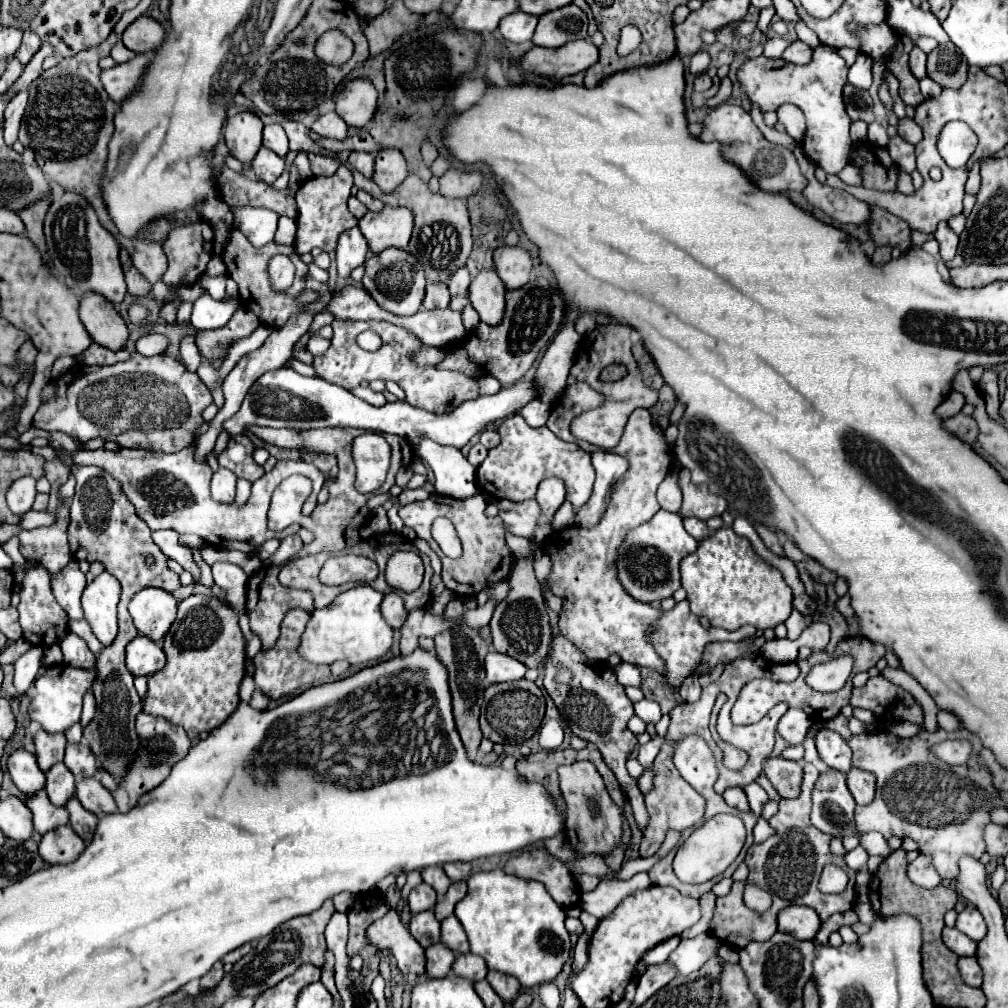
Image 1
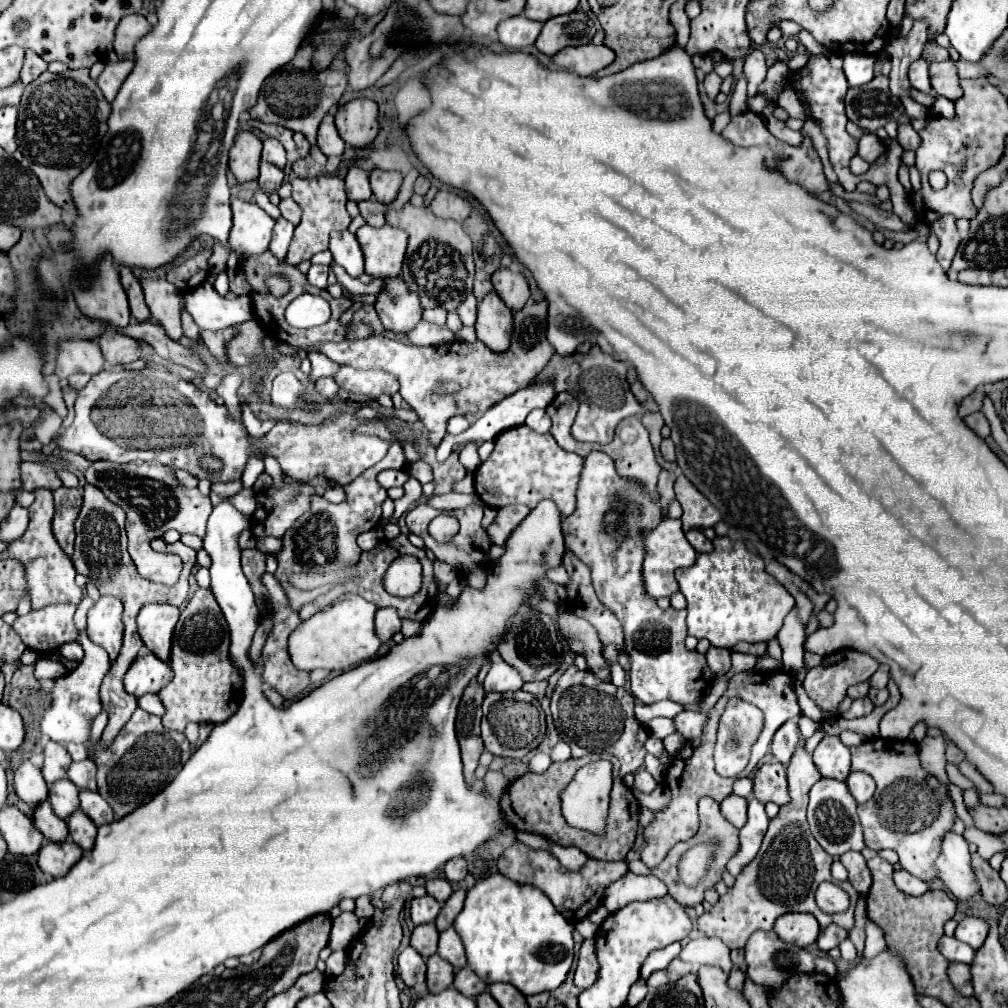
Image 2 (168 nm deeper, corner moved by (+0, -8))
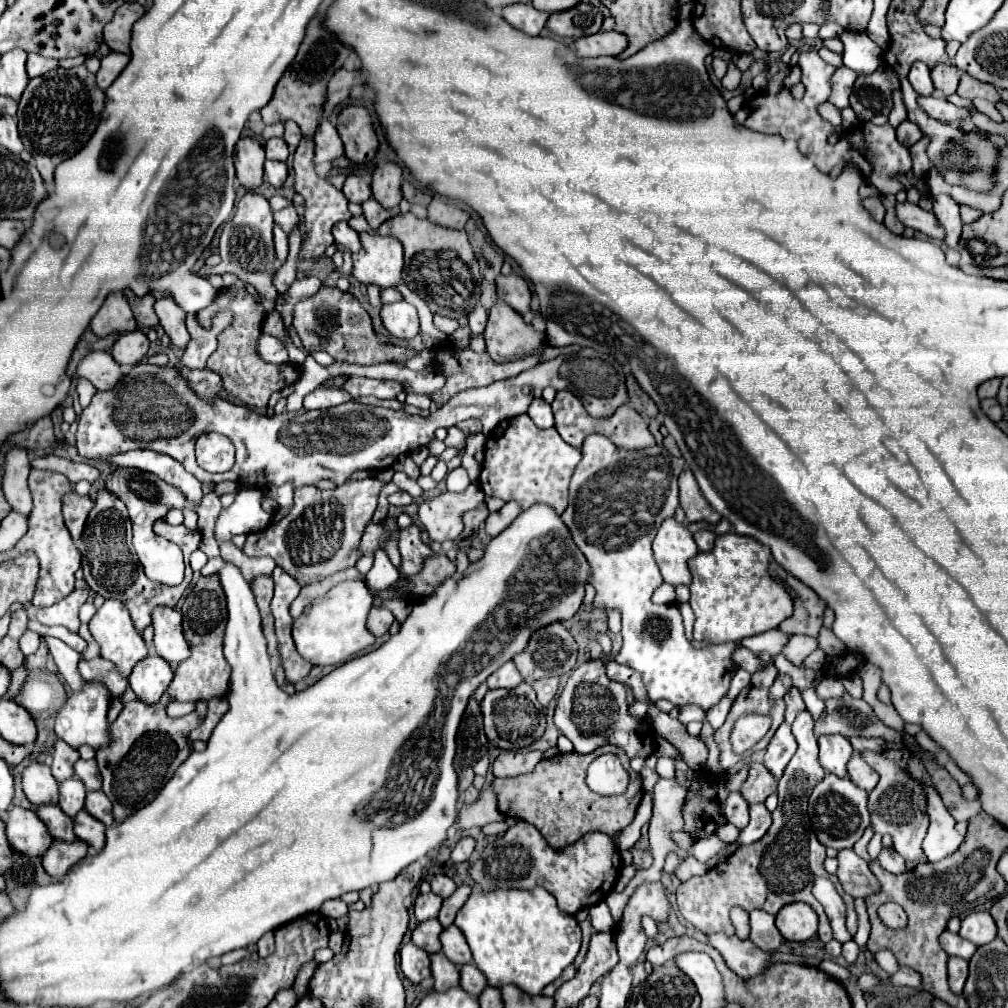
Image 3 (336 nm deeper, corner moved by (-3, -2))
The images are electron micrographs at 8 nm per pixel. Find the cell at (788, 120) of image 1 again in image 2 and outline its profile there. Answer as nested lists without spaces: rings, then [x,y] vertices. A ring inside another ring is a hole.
[[[786,86],[786,88],[782,90],[782,94],[780,94],[780,98],[778,98],[778,106],[782,106],[792,118],[802,118],[802,120],[806,120],[804,108],[802,108],[796,92],[794,92],[790,86]]]

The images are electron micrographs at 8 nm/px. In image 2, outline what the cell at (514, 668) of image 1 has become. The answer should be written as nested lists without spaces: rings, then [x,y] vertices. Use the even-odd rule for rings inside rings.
[[[498,660],[492,664],[490,672],[486,674],[484,690],[486,692],[510,692],[510,690],[520,690],[522,684],[524,684],[522,676],[504,660]]]

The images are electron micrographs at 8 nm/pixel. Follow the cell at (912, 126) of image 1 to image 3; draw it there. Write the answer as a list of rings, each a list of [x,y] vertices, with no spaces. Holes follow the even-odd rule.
[[[903,120],[899,126],[897,126],[897,140],[903,144],[903,146],[913,146],[915,142],[919,142],[923,136],[923,132],[919,130],[919,126],[911,120]]]

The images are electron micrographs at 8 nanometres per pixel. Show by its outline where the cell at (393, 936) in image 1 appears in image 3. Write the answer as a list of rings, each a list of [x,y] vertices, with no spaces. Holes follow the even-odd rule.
[[[413,942],[405,944],[401,948],[399,956],[401,956],[401,972],[413,984],[419,984],[423,978],[431,976],[431,970],[429,970],[429,954],[425,950],[417,948]]]

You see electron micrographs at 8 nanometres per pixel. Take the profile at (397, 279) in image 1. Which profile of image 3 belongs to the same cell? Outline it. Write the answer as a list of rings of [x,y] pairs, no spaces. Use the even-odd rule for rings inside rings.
[[[401,300],[381,308],[381,320],[387,332],[399,340],[409,340],[419,334],[419,316],[415,306]]]

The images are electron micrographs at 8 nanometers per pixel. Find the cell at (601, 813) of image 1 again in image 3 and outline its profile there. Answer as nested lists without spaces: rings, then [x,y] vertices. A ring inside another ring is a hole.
[[[615,754],[595,758],[587,768],[587,786],[601,796],[623,794],[629,782],[629,774],[623,770]]]

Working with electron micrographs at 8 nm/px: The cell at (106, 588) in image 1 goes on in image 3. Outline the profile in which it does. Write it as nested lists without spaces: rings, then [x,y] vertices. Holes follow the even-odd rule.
[[[117,598],[105,600],[105,604],[91,618],[89,630],[91,630],[93,638],[97,640],[97,644],[101,646],[101,656],[105,660],[111,660],[119,668],[119,672],[123,676],[129,676],[131,670],[133,670],[133,666],[147,656],[147,646],[145,646],[141,634],[135,630],[133,622],[131,622],[131,616],[127,614],[127,608]]]

